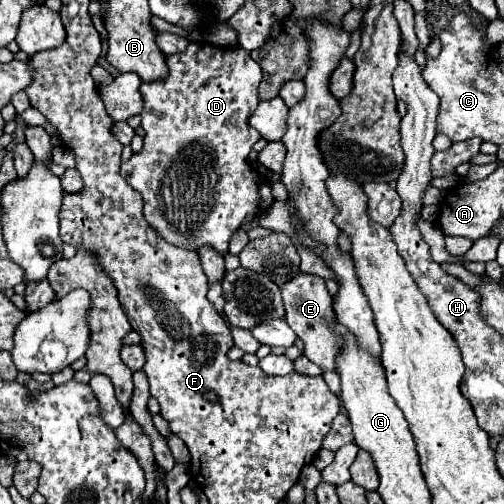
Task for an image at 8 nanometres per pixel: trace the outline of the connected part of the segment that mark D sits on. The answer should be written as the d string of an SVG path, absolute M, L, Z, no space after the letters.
M191 43L185 53L169 55L167 67L169 77L141 83L141 95L145 99L141 113L143 129L147 133L145 145L141 153L121 165L121 175L141 193L145 201L145 219L169 243L189 249L209 245L225 255L229 239L233 231L241 227L243 219L261 215L273 203L269 183L249 163L249 151L261 137L249 127L249 115L259 103L257 87L261 83L261 67L243 47L223 49L207 43Z

